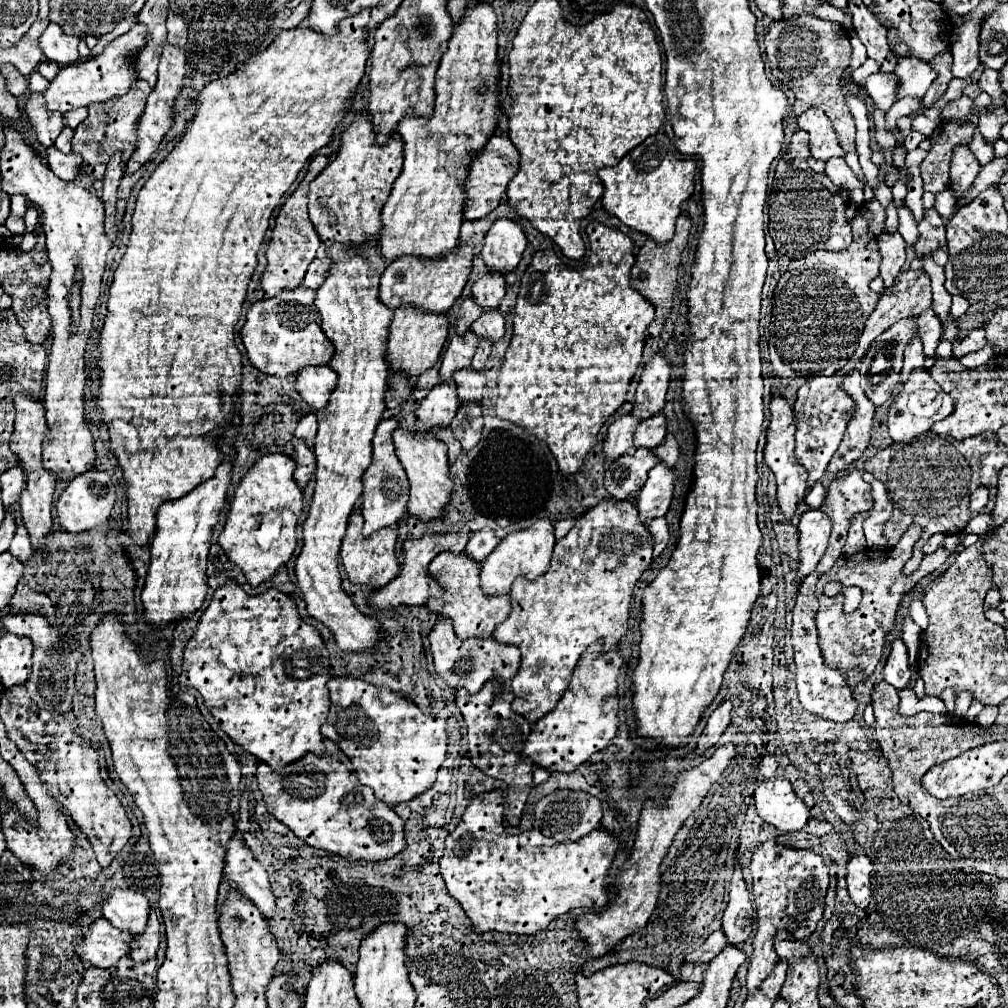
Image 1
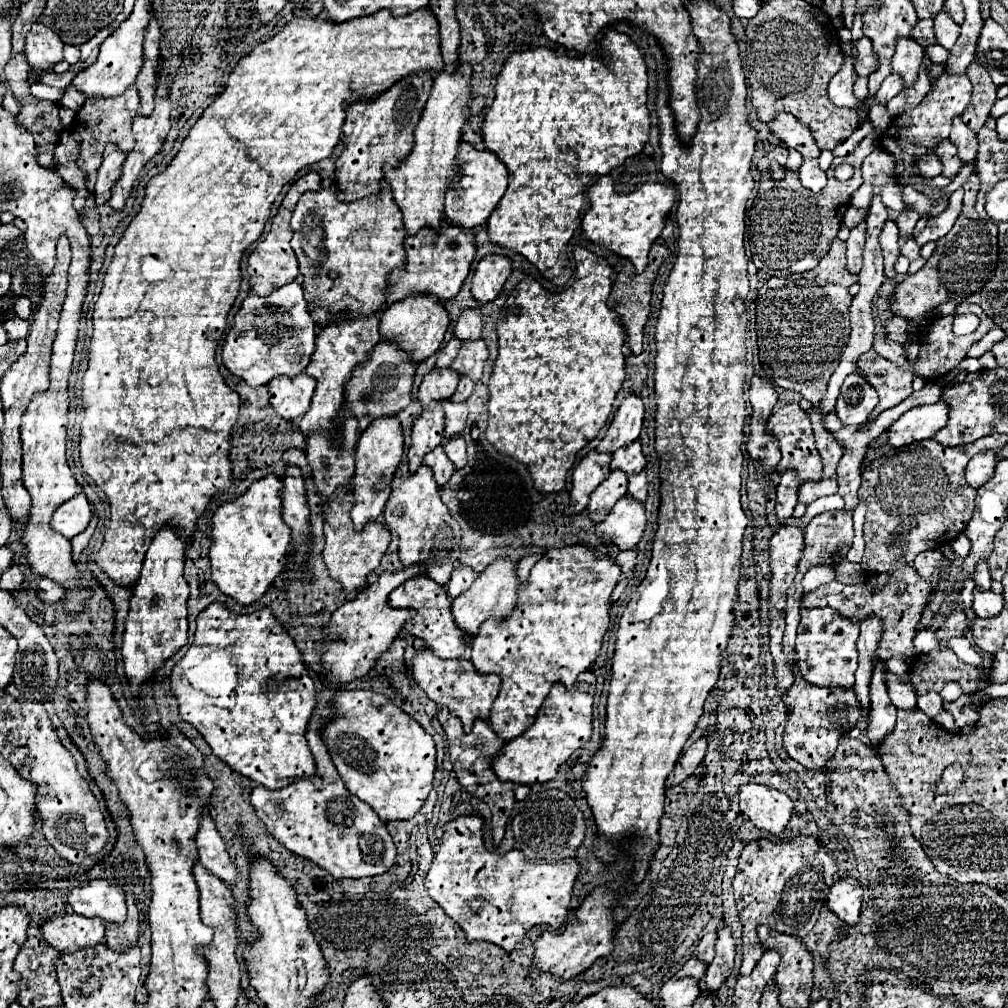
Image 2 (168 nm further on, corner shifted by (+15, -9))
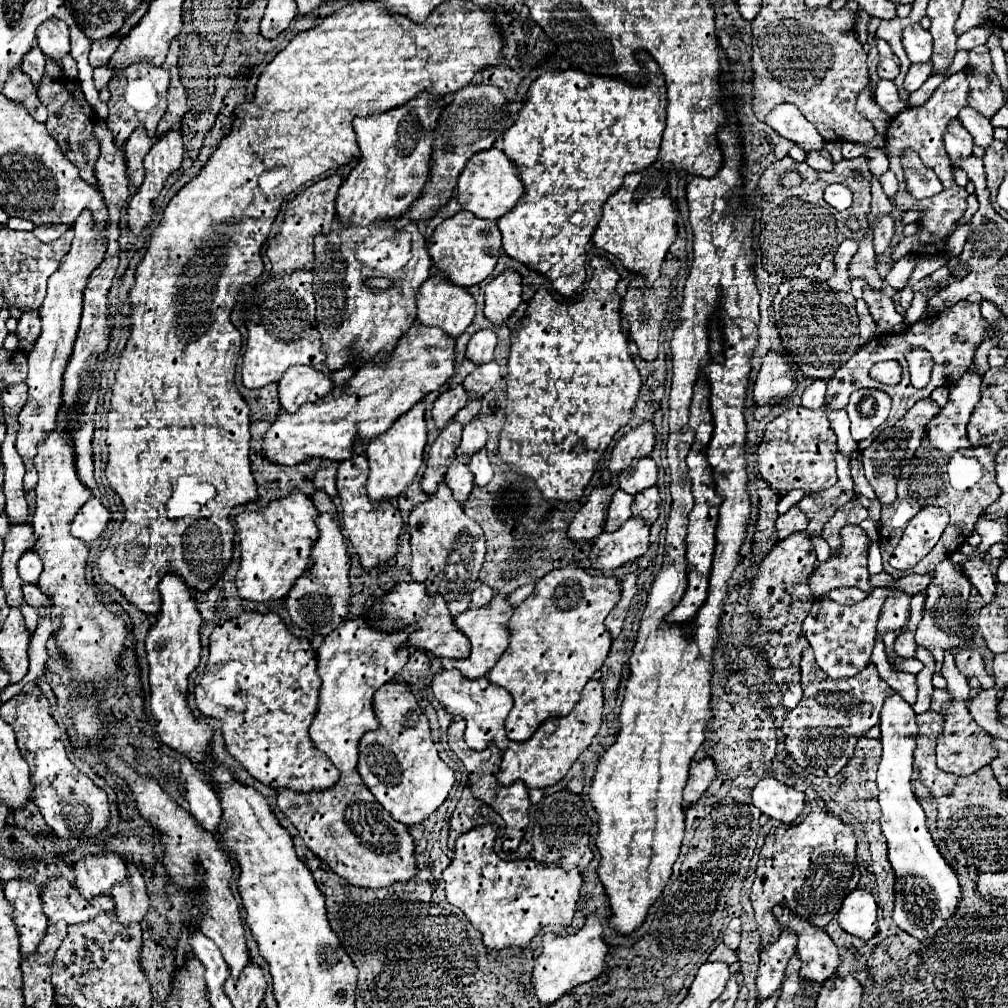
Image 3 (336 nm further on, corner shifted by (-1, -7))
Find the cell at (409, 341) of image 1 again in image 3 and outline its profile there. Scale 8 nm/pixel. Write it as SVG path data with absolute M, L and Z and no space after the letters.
M432 274L418 292L416 320L426 326L438 326L448 336L458 338L476 312L474 298L466 288L450 284L442 274Z

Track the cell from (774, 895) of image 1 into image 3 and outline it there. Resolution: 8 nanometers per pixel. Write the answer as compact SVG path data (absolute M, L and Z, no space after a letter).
M812 808L800 824L776 826L768 832L750 890L758 932L762 936L762 948L774 944L780 936L780 924L772 914L772 908L778 904L790 908L796 916L818 928L824 928L836 916L844 896L856 888L860 878L854 852L856 838L852 828L840 822L838 816L820 808Z

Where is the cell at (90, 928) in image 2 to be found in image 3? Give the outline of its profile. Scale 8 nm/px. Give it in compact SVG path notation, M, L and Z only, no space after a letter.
M50 880L42 890L42 906L48 920L64 920L68 926L88 922L102 912L100 904L90 904L80 892L66 880Z

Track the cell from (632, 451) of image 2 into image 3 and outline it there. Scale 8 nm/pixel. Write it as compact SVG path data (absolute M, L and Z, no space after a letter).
M646 456L644 460L636 460L636 464L632 464L632 468L628 468L626 474L628 476L620 476L620 488L624 492L638 494L640 490L656 484L658 468L656 468L654 460L650 456Z

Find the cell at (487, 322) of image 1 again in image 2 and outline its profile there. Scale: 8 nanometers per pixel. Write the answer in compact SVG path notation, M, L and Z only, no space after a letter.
M484 340L464 342L460 348L460 354L456 356L456 360L452 362L450 368L460 376L468 376L474 382L478 382L482 378L486 358L488 358L488 348L486 348Z

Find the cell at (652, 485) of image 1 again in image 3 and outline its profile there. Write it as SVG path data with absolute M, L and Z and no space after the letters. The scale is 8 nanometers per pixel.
M632 516L622 528L596 536L590 560L598 570L614 570L626 562L640 558L648 550L650 526L644 518Z

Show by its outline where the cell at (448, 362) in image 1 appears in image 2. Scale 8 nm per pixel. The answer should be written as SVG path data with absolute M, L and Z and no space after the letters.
M432 370L428 376L424 376L420 388L418 388L418 402L426 408L434 400L448 400L458 386L456 374L448 370Z

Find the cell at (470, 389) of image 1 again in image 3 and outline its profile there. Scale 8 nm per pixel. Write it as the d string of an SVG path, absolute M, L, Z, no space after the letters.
M474 418L470 420L466 426L464 426L464 432L462 432L462 442L460 446L456 448L456 458L464 464L468 464L470 456L474 452L478 452L480 448L484 448L486 444L486 426L480 418Z

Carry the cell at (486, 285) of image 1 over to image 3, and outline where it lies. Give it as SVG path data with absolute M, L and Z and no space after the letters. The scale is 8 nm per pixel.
M482 328L478 330L470 342L468 342L468 350L466 350L466 358L482 364L482 362L490 362L492 360L492 352L496 348L496 332L494 328Z

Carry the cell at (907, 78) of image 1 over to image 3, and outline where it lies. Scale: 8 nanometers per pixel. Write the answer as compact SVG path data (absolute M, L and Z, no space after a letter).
M912 24L912 26L904 28L902 44L904 44L904 50L906 50L910 62L930 62L932 36L920 24Z

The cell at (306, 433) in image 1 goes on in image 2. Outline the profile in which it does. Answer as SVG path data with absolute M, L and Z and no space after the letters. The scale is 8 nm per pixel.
M288 450L288 454L284 456L284 460L286 460L288 464L292 464L292 466L298 466L298 468L302 470L304 480L310 480L312 470L310 470L310 466L308 466L308 460L306 460L306 454L304 454L304 452L300 452L300 450Z

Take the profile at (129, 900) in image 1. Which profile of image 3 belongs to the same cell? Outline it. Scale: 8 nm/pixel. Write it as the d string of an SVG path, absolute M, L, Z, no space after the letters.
M112 852L78 860L74 864L74 872L76 888L88 902L92 902L100 894L110 894L114 884L128 880L126 862Z

